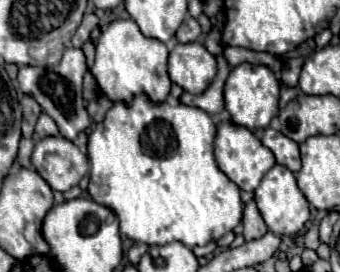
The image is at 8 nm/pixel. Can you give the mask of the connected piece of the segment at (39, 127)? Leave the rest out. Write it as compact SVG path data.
M46 113L40 115L38 123L36 123L36 135L38 137L48 137L48 135L58 135L58 127L54 125L54 119Z

